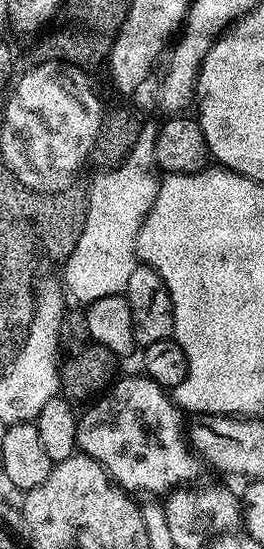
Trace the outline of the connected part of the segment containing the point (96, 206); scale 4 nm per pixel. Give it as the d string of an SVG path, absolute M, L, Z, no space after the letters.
M144 124L135 146L121 163L105 169L109 171L97 176L88 190L84 229L74 251L63 265L67 289L77 300L83 301L82 304L88 305L105 295L123 293L138 264L136 237L159 190L155 163L156 131L154 124Z

